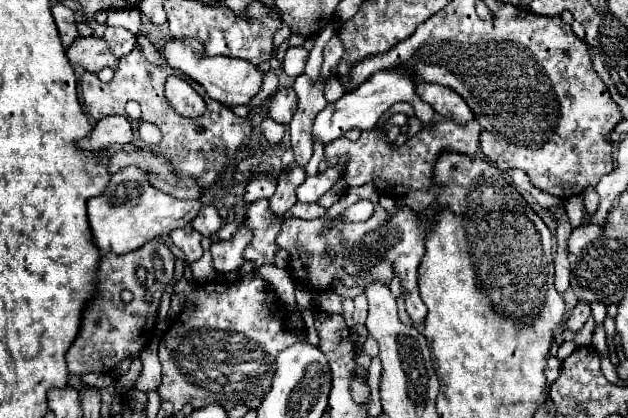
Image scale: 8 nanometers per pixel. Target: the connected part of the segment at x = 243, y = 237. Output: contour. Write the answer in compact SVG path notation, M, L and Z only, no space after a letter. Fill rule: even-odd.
M245 226L237 228L237 234L227 242L227 244L211 244L211 254L213 254L213 264L217 272L235 272L245 260L243 260L243 250L251 242L251 230Z

